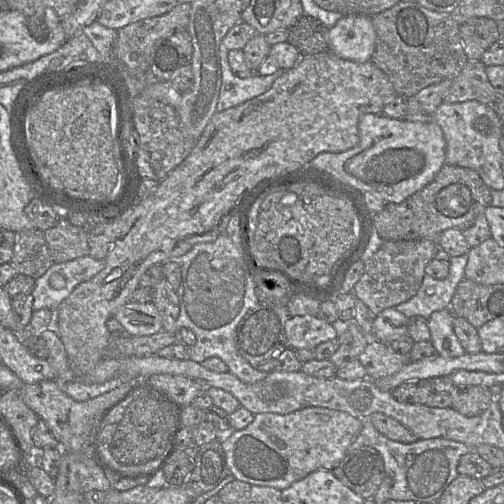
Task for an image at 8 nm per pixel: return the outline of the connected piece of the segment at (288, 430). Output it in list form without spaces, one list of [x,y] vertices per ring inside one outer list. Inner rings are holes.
[[[306,407],[289,414],[261,413],[242,430],[221,435],[231,475],[237,480],[280,491],[316,470],[332,471],[362,430],[362,419],[325,407]]]

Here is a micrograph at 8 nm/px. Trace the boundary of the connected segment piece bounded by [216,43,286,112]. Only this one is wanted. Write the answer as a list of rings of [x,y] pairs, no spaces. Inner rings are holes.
[[[220,44],[221,87],[216,112],[222,112],[231,107],[238,106],[252,98],[255,98],[273,85],[274,81],[286,70],[279,68],[271,75],[262,76],[253,73],[250,77],[239,78],[233,74],[228,62],[227,47]]]

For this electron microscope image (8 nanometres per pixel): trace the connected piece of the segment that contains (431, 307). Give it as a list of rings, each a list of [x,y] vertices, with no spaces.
[[[468,252],[462,256],[451,257],[449,274],[445,279],[435,279],[425,274],[417,294],[395,306],[395,309],[407,318],[422,316],[426,319],[435,311],[450,309],[454,292],[458,284],[465,279],[467,261]]]

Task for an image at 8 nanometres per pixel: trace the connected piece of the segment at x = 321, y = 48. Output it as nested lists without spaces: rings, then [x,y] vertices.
[[[302,15],[289,28],[287,40],[302,55],[313,55],[329,51],[329,28],[320,20]]]

